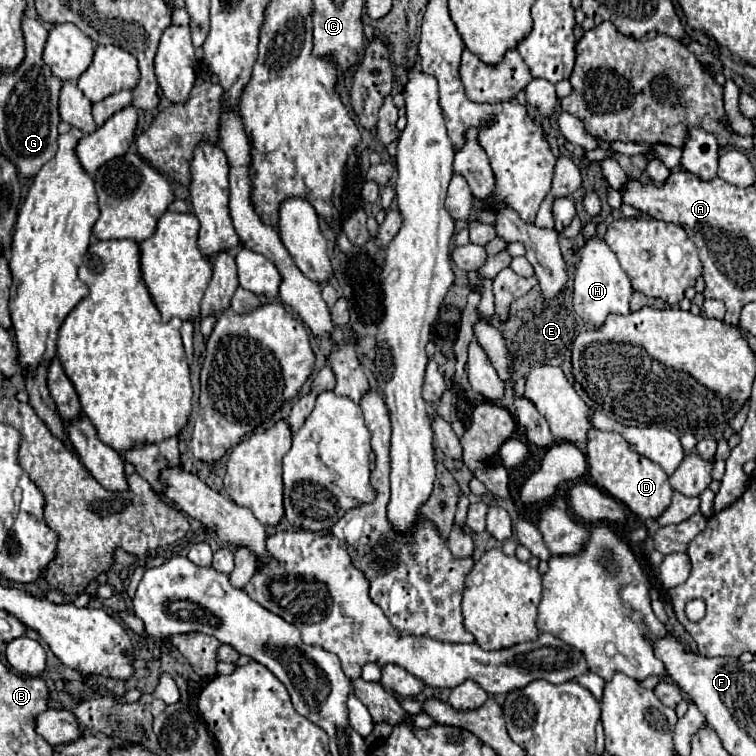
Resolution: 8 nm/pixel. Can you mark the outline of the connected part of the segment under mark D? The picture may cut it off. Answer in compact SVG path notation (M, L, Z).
M597 428L589 432L587 466L595 484L607 490L615 500L625 504L641 520L659 518L663 510L671 504L673 490L669 486L669 476L663 472L659 464L635 454L617 432L603 432Z

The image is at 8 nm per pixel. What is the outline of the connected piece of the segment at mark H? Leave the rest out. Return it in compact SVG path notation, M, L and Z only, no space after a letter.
M591 238L587 240L583 248L581 262L577 266L575 282L573 282L573 308L575 312L593 326L603 326L605 318L609 314L629 314L629 298L633 294L631 282L627 274L621 270L615 254L609 250L609 246L603 242L603 238Z

